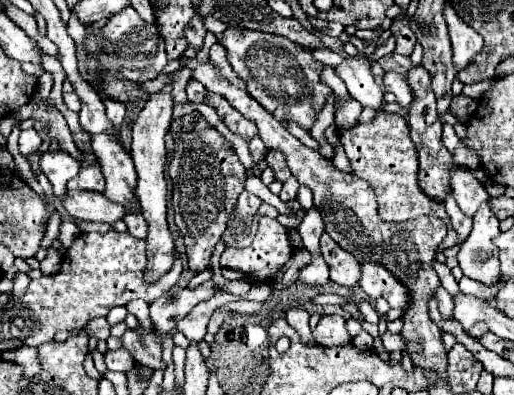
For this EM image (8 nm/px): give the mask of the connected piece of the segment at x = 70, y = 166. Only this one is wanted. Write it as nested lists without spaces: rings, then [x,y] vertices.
[[[45,152],[41,156],[41,170],[45,172],[45,176],[49,178],[49,182],[53,184],[53,192],[59,200],[63,200],[65,194],[65,184],[67,180],[75,178],[81,172],[81,164],[71,158],[67,152]]]

